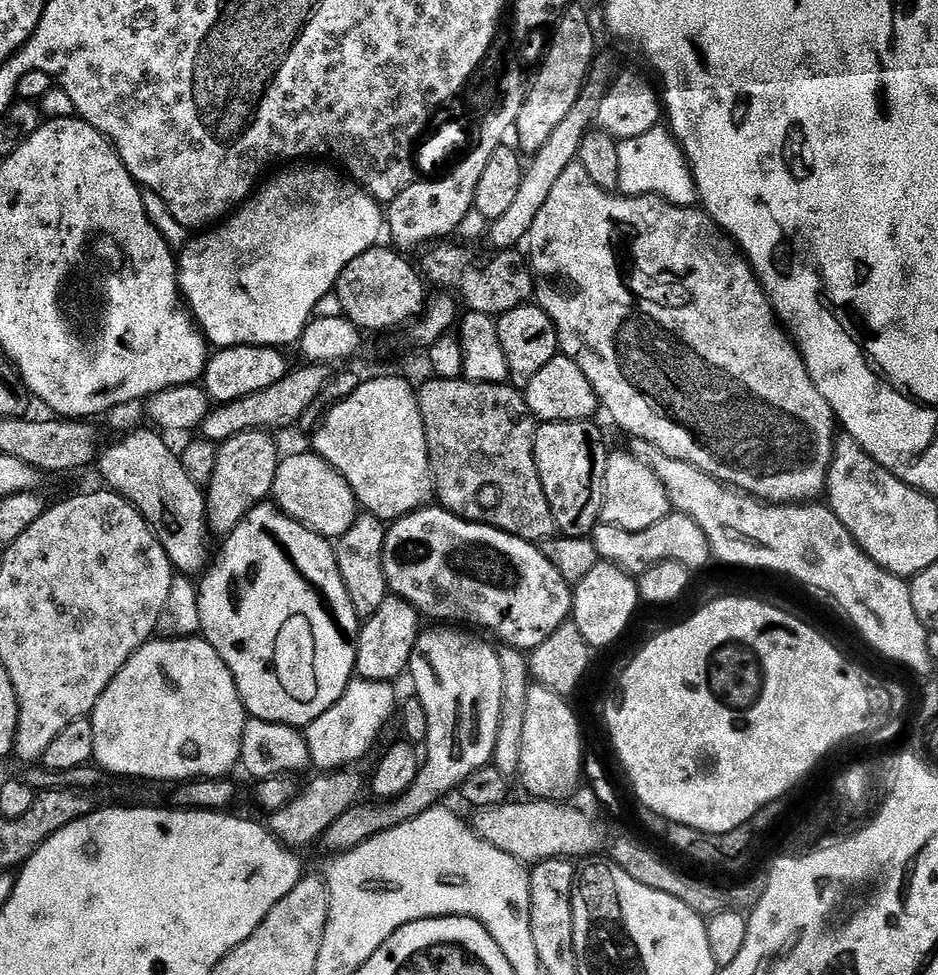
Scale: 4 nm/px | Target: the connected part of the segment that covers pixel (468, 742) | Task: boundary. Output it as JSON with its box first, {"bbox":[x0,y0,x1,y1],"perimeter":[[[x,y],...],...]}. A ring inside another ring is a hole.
{"bbox":[322,626,502,853],"perimeter":[[[448,626],[441,628],[444,628],[441,632],[428,630],[428,672],[427,676],[420,676],[420,685],[415,688],[428,715],[428,757],[423,757],[415,782],[395,800],[379,806],[357,803],[334,821],[322,837],[329,853],[346,852],[380,832],[418,818],[426,810],[437,807],[443,796],[455,793],[470,774],[492,764],[502,710],[500,653],[476,636],[451,632]]]}

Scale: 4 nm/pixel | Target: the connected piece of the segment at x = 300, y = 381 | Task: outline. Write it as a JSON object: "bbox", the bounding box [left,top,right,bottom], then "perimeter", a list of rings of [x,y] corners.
{"bbox":[202,363,332,446],"perimeter":[[[305,363],[305,368],[289,371],[274,386],[261,392],[238,398],[233,404],[221,404],[213,407],[202,425],[203,439],[210,440],[219,446],[224,441],[242,432],[253,430],[283,430],[295,425],[295,420],[304,416],[304,411],[319,398],[332,376],[332,368],[323,363]]]}

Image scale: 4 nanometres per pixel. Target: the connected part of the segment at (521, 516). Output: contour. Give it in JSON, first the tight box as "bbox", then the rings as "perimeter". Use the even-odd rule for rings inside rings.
{"bbox":[418,378,558,542],"perimeter":[[[428,378],[428,381],[424,385],[419,385],[418,399],[420,401],[422,422],[426,430],[428,460],[432,464],[434,496],[447,512],[453,512],[455,516],[461,516],[464,520],[473,520],[475,524],[485,524],[491,528],[497,528],[514,538],[522,538],[523,540],[539,542],[548,539],[550,536],[557,535],[558,525],[554,514],[550,510],[550,502],[546,502],[546,490],[542,486],[542,478],[536,465],[536,429],[538,421],[534,413],[530,410],[525,393],[521,389],[508,382],[503,384],[479,384],[467,378],[459,380]]]}

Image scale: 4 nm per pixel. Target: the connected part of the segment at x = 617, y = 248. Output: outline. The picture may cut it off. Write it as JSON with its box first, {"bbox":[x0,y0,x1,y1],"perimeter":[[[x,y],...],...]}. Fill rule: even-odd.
{"bbox":[526,162,838,504],"perimeter":[[[577,162],[566,166],[562,178],[558,178],[558,183],[554,186],[550,198],[546,198],[546,206],[542,206],[542,210],[538,210],[538,218],[534,218],[534,226],[529,230],[526,240],[527,243],[530,242],[536,247],[536,268],[542,275],[550,275],[552,268],[548,264],[556,263],[560,264],[556,268],[557,274],[568,279],[568,292],[564,288],[555,288],[552,284],[541,284],[540,282],[535,285],[535,303],[552,319],[552,324],[556,327],[556,337],[560,343],[559,351],[563,355],[569,356],[580,367],[582,374],[586,374],[603,411],[605,408],[612,415],[613,422],[622,431],[629,432],[629,437],[650,442],[662,454],[679,460],[682,452],[680,452],[680,440],[676,437],[677,432],[684,439],[685,446],[689,448],[689,452],[686,453],[688,463],[693,464],[696,468],[703,468],[706,474],[722,481],[723,484],[747,492],[748,495],[755,496],[757,500],[763,500],[769,504],[797,503],[798,496],[792,492],[784,492],[784,483],[794,479],[795,476],[812,476],[815,472],[823,473],[832,465],[832,454],[836,446],[838,428],[833,408],[826,398],[822,397],[815,380],[810,378],[808,367],[805,366],[799,348],[781,326],[772,308],[771,300],[765,294],[755,272],[752,271],[752,265],[748,263],[739,247],[727,235],[722,234],[720,227],[712,221],[707,212],[696,206],[672,205],[669,201],[656,195],[626,196],[616,192],[607,192],[602,190],[602,186],[594,186],[594,182],[590,182],[590,174],[586,174],[586,170],[582,170],[582,166]],[[616,222],[626,224],[626,226],[634,226],[634,232],[628,232],[624,228],[616,228]],[[614,232],[616,232],[616,242],[612,246],[612,254],[614,254],[614,264],[618,266],[618,284],[622,284],[624,292],[636,305],[634,309],[625,312],[621,320],[608,318],[608,322],[602,322],[602,318],[590,318],[592,314],[596,314],[596,312],[592,312],[594,310],[592,294],[598,292],[596,284],[588,284],[590,242],[594,238],[594,242],[608,244],[608,240],[614,236]]]}

